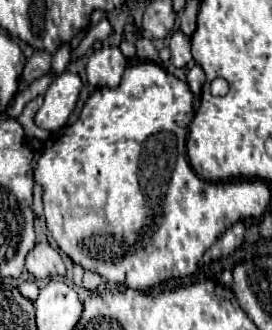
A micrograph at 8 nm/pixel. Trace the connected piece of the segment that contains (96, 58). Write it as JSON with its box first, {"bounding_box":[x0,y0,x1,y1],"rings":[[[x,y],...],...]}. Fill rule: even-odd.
{"bounding_box":[87,47,127,87],"rings":[[[103,47],[87,61],[87,81],[93,87],[117,87],[127,67],[127,59],[119,47]]]}

